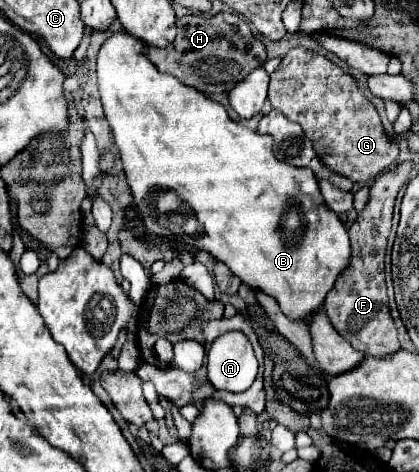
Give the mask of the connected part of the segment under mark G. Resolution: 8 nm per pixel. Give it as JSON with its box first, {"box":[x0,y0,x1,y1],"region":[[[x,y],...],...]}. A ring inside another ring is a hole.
{"box":[269,47,399,183],"region":[[[305,47],[291,49],[283,57],[279,71],[271,73],[269,103],[273,105],[273,109],[279,109],[287,119],[291,119],[303,127],[305,135],[313,141],[315,153],[333,173],[343,175],[343,177],[351,179],[353,183],[369,183],[397,161],[399,143],[387,135],[377,109],[367,101],[363,91],[357,87],[357,79],[353,75],[345,73],[343,67],[335,65],[331,59],[327,59],[319,53],[313,53]]]}

